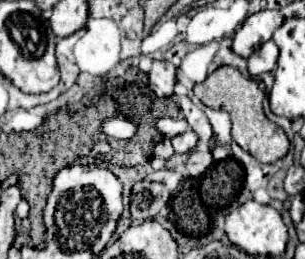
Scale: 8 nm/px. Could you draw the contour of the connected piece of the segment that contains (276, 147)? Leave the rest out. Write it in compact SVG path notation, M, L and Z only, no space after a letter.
M219 67L203 83L195 85L193 91L195 91L195 97L203 105L207 105L211 109L223 109L223 111L227 111L231 115L233 141L241 149L251 153L257 161L275 163L275 161L279 161L279 159L283 159L287 155L289 139L287 139L285 131L265 117L263 101L267 97L267 93L261 81L245 79L239 73L239 69L235 69L235 67Z

